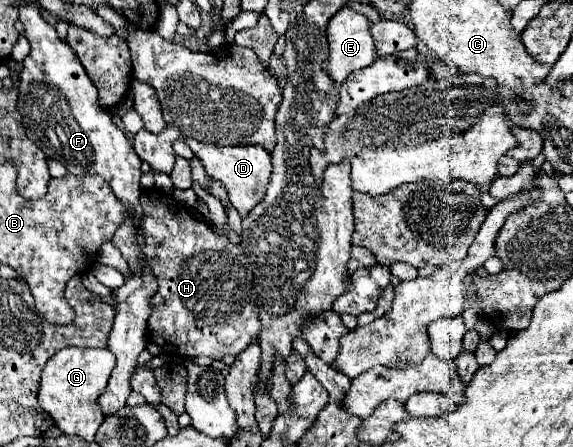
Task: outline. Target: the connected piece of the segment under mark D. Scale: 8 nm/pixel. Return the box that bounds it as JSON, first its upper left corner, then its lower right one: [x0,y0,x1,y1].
[186,139,272,217]

